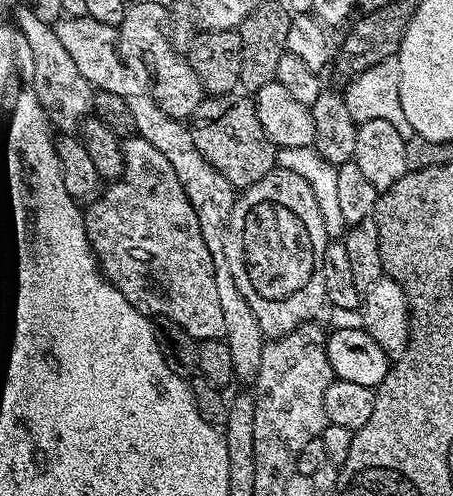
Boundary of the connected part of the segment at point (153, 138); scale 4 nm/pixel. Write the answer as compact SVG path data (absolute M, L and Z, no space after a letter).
M60 18L60 23L54 24L57 37L69 57L73 57L73 65L89 81L91 86L99 91L117 93L133 109L136 130L153 149L158 149L173 165L193 209L197 213L197 221L201 225L201 233L205 237L205 245L209 245L209 253L213 257L213 265L217 273L217 294L221 300L221 309L225 312L225 329L227 330L226 342L229 345L229 354L233 356L233 369L235 379L248 379L254 381L259 378L261 369L261 357L265 346L265 336L261 325L257 325L257 317L253 315L253 309L249 307L249 301L241 295L241 289L237 289L237 281L233 279L233 272L229 270L229 261L225 258L223 248L223 232L227 230L227 222L231 211L235 208L237 188L235 188L218 169L197 149L191 136L191 128L182 119L169 117L165 109L159 107L159 101L155 97L152 84L146 74L138 75L129 64L119 49L119 33L116 28L109 25L101 25L92 19Z

